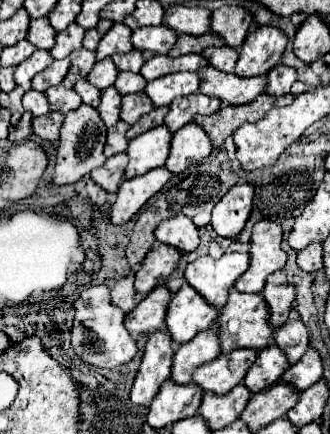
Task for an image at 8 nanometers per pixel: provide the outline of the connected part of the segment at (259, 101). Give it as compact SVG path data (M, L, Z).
M263 93L251 103L245 103L245 105L223 105L219 109L219 113L215 113L215 115L209 115L209 117L199 115L199 117L193 117L193 119L195 119L195 123L199 123L207 131L207 135L213 141L213 145L221 145L241 125L261 121L265 117L265 113L269 109L273 109L273 103L275 105L289 105L289 103L293 103L293 99L295 99L293 95L275 97L275 95Z

